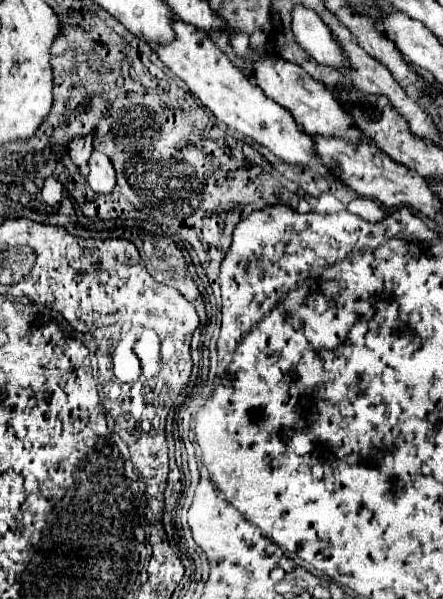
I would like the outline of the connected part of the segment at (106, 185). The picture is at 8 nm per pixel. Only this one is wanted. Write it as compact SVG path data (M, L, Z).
M94 150L88 162L88 168L90 168L88 184L96 194L110 194L116 188L116 172L106 154Z

